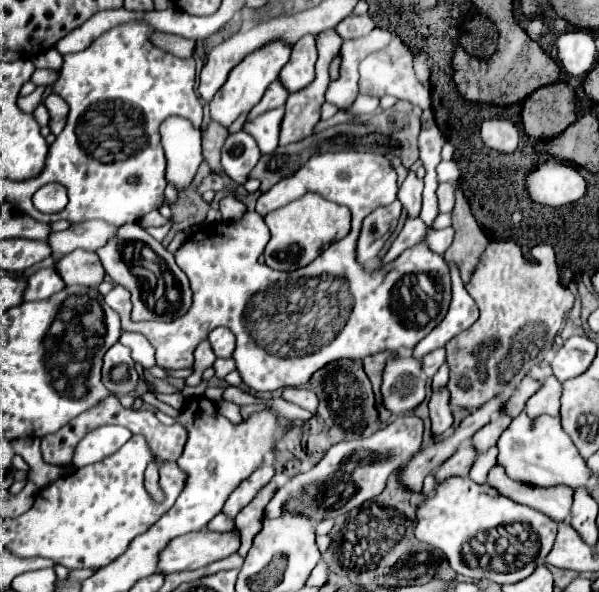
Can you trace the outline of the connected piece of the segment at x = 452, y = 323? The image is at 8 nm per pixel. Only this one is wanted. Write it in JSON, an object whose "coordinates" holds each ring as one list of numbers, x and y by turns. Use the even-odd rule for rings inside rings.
{"coordinates":[[448,262,448,268,450,268,450,278,452,278,452,302,450,302,448,314,426,338,422,338,414,346,416,358,422,358,440,346,446,346,446,342,450,338,464,332,478,320,478,306,474,304,472,296,464,290,458,268,454,268,454,264,450,264,450,262]]}

